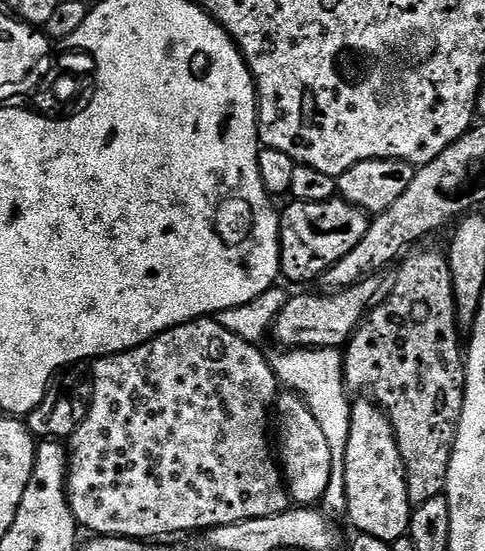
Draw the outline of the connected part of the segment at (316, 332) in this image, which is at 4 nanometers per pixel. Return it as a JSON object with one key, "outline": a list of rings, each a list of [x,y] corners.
{"outline":[[[378,279],[363,280],[340,292],[328,292],[319,296],[294,296],[275,315],[270,335],[275,336],[278,347],[283,350],[293,348],[337,348],[342,349],[356,328],[363,323],[369,309],[380,295]]]}

